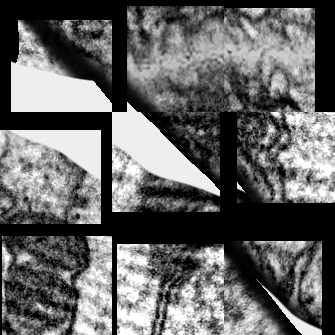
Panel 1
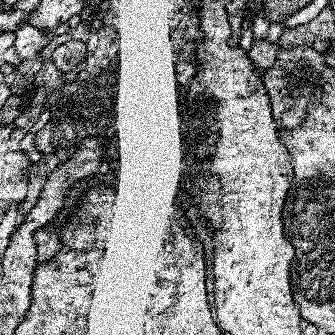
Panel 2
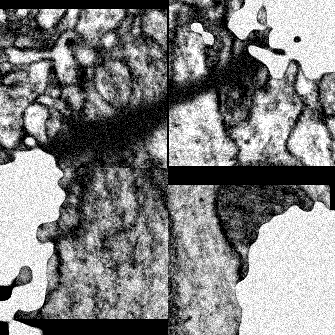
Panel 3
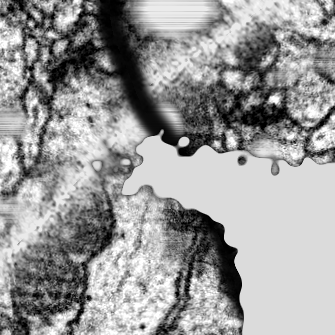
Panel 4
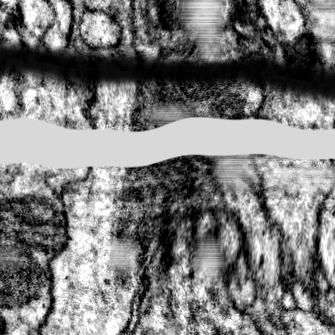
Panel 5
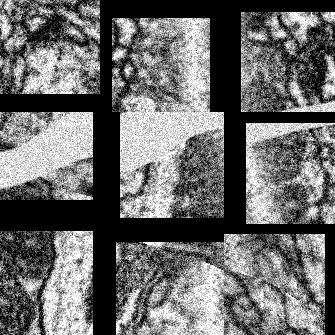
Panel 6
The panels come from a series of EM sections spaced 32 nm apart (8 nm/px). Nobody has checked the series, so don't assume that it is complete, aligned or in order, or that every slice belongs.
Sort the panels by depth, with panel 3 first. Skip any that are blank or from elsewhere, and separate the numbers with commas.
3, 2, 1, 4, 5, 6

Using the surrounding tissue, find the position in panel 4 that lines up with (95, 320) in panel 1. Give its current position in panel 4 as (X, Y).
(105, 303)

